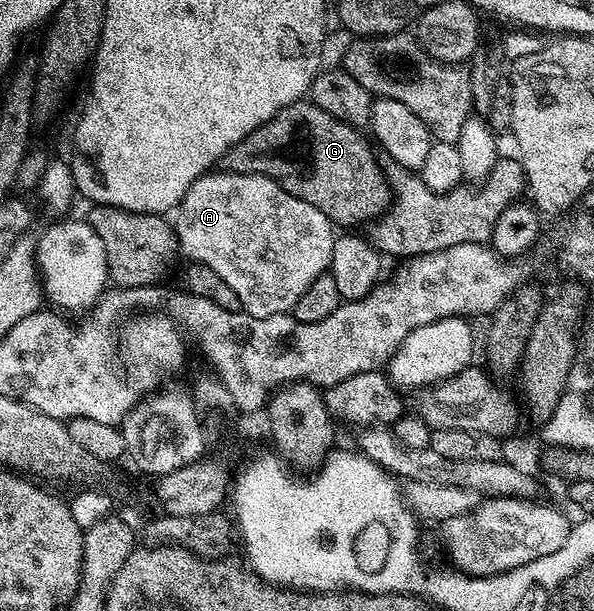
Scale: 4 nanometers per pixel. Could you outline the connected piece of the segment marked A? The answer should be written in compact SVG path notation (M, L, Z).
M216 173L201 174L198 180L194 180L194 184L190 184L186 196L175 211L174 229L176 239L180 241L180 254L183 257L188 257L188 260L192 262L206 264L206 268L214 268L214 272L218 272L218 276L222 276L222 280L226 280L226 284L230 284L230 288L234 288L234 293L238 296L243 313L255 318L269 318L275 314L289 313L295 306L298 296L302 296L302 292L306 292L306 288L310 288L310 284L314 284L314 280L318 280L318 276L322 276L331 267L332 249L337 239L337 235L332 234L334 223L322 212L318 212L318 208L314 208L314 204L306 204L306 200L298 200L298 196L290 196L290 192L281 188L273 178L267 178L261 174Z

